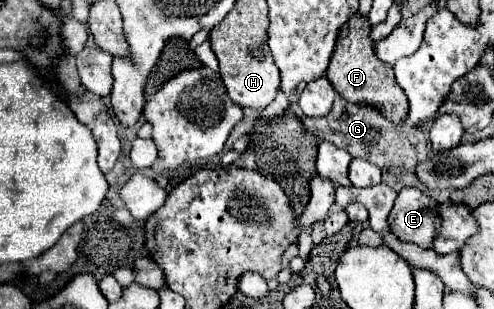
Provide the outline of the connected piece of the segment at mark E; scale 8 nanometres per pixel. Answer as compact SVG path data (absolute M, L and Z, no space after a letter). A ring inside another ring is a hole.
M403 188L389 216L391 232L405 242L413 242L423 248L431 248L435 228L439 220L435 218L437 202L417 188Z

